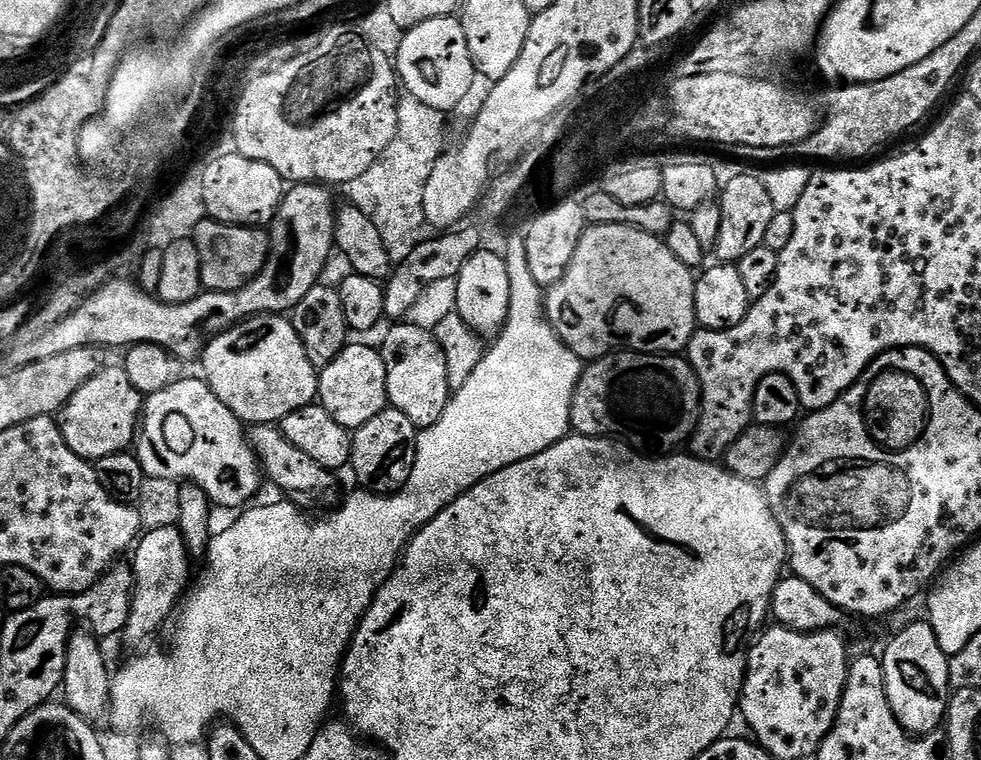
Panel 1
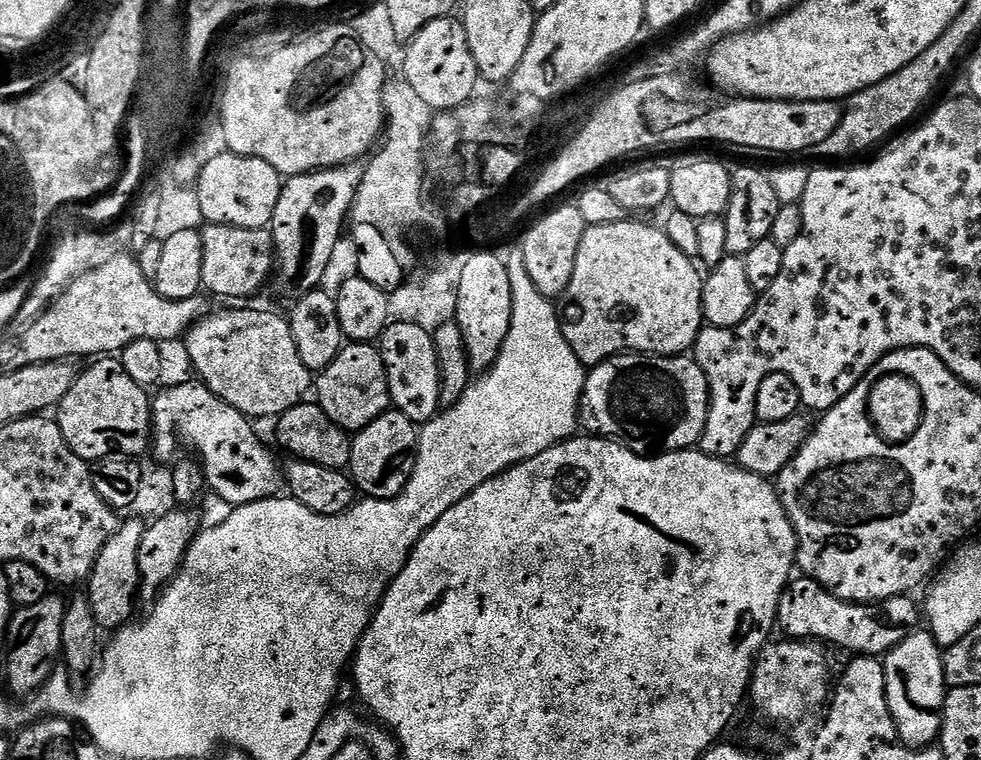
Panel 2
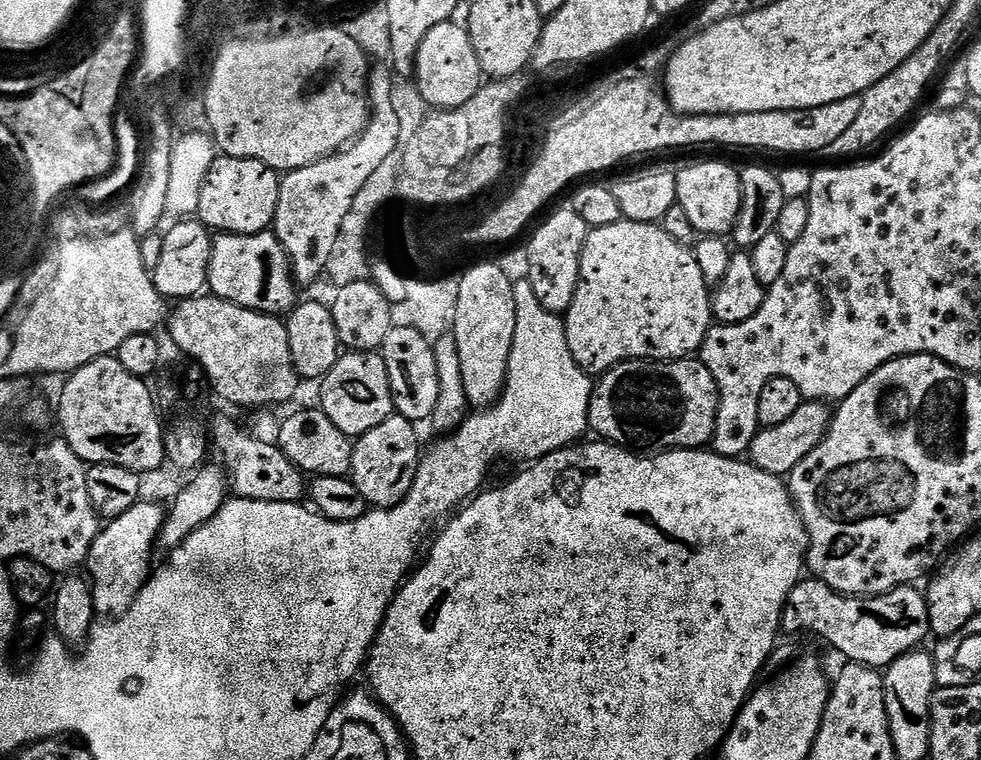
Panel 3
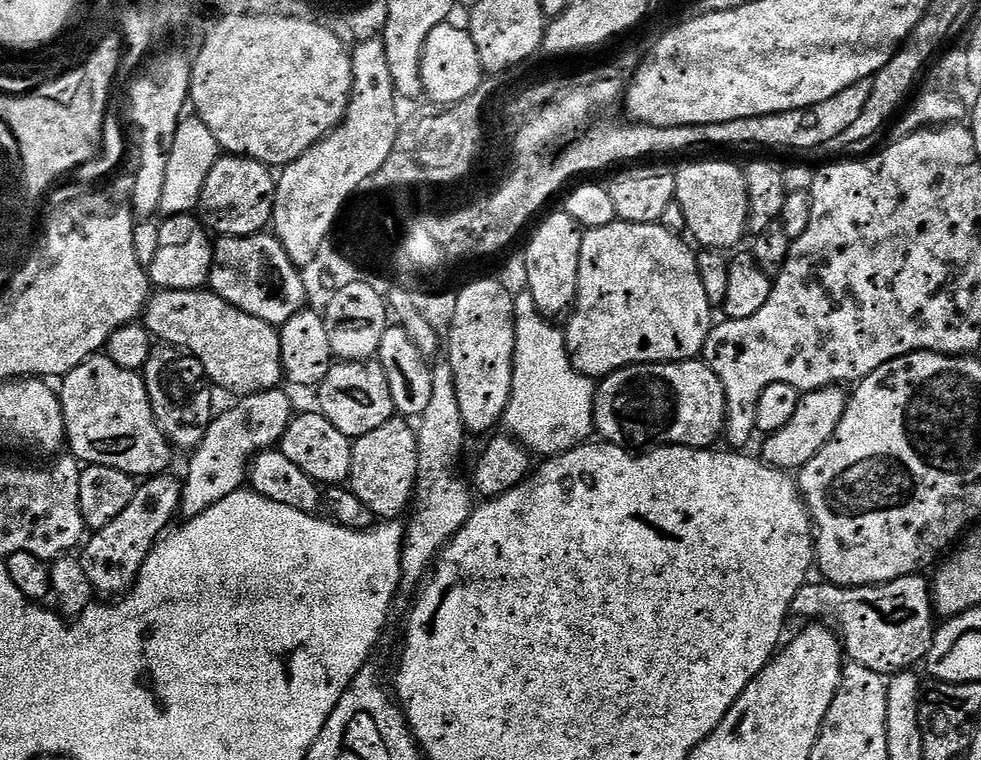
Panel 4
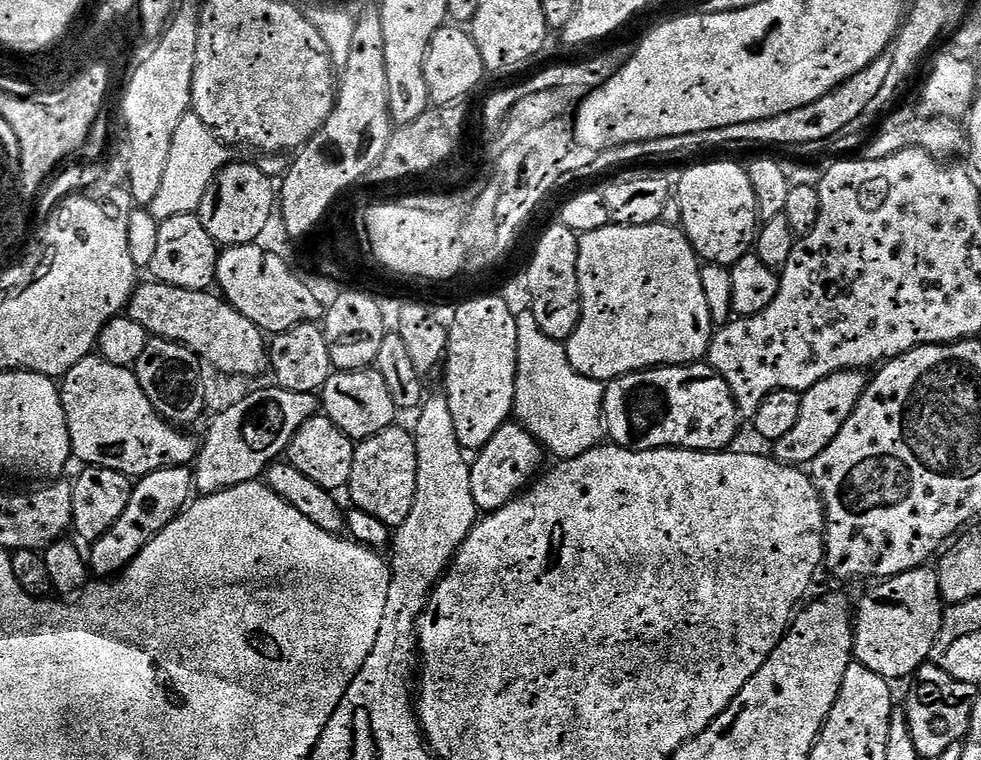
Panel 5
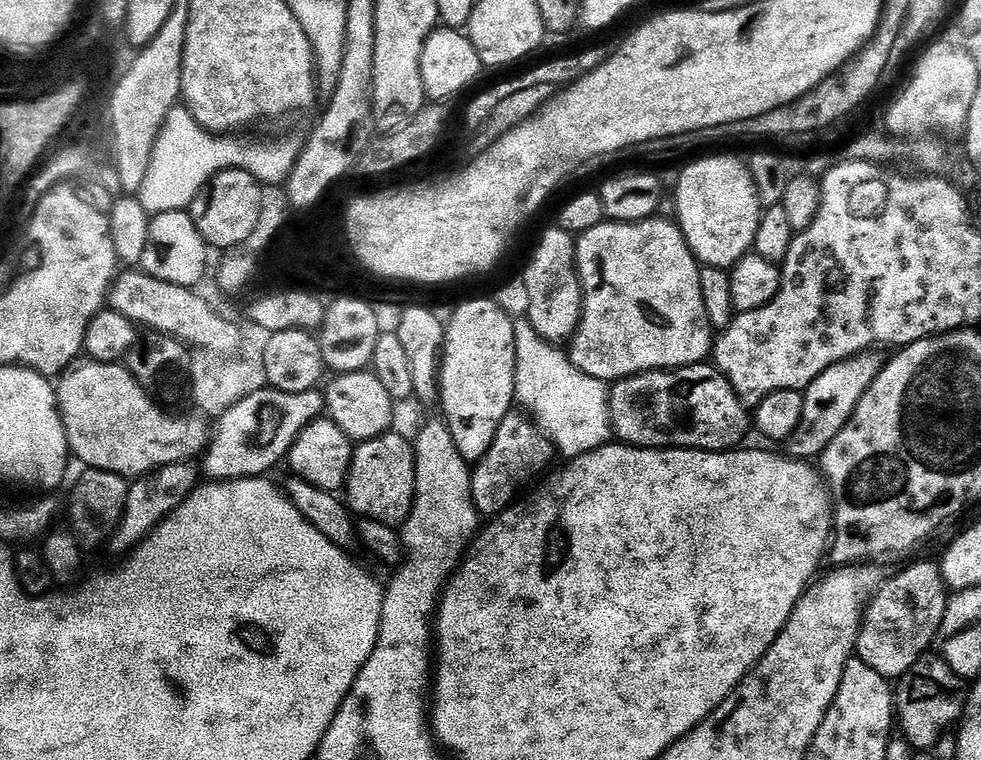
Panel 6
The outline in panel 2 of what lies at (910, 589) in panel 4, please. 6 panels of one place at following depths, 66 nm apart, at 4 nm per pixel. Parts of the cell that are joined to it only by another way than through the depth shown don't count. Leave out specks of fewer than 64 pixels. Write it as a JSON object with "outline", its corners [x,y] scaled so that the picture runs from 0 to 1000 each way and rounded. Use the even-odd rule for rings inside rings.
{"outline":[[[811,761],[799,775],[793,792],[791,820],[794,830],[799,830],[798,836],[808,842],[849,847],[869,858],[864,861],[897,866],[935,830],[937,821],[934,820],[937,816],[939,820],[940,805],[930,788],[925,783],[897,789],[893,795],[867,795],[846,782],[832,763]]]}

